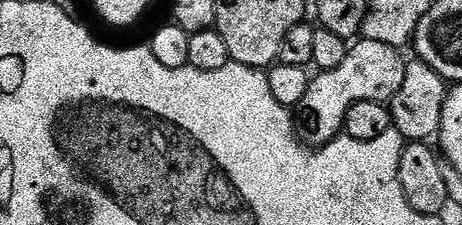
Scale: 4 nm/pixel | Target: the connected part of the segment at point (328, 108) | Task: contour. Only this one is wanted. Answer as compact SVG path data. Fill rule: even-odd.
M358 39L347 48L344 63L335 69L323 69L311 80L308 95L300 106L300 136L303 142L321 147L343 132L348 111L356 103L381 101L389 103L404 84L404 71L408 64L397 48L388 43Z

